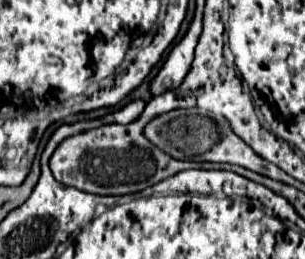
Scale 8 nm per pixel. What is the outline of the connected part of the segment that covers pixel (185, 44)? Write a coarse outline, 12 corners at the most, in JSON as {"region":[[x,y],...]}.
{"region":[[194,16],[184,38],[170,50],[168,60],[150,82],[150,94],[180,86],[202,18]]}

